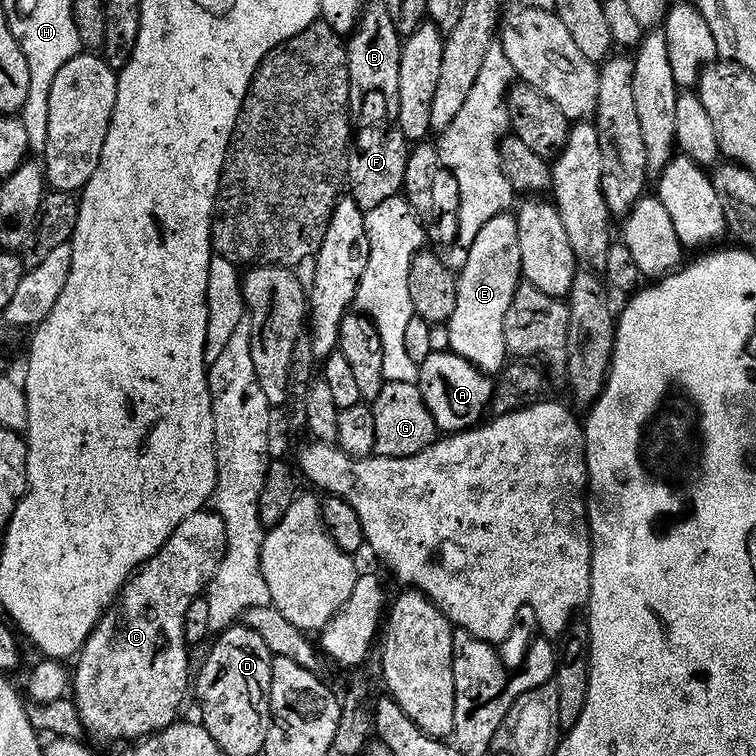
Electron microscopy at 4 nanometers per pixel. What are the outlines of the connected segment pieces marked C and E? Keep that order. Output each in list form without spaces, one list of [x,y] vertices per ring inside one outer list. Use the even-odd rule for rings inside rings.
[[[205,510],[194,514],[190,518],[186,518],[186,522],[182,522],[182,526],[175,528],[172,532],[172,537],[162,546],[162,550],[158,550],[155,556],[151,556],[143,567],[133,575],[132,579],[124,585],[123,592],[120,593],[112,607],[100,619],[100,625],[90,634],[90,638],[84,644],[84,649],[79,652],[78,659],[75,661],[75,664],[77,664],[76,672],[74,668],[74,699],[80,720],[84,724],[84,731],[89,737],[93,736],[100,744],[121,743],[120,745],[123,745],[125,742],[145,740],[146,737],[153,736],[156,732],[166,730],[170,725],[177,723],[179,716],[176,715],[179,714],[180,707],[184,704],[184,695],[187,692],[189,695],[190,692],[190,676],[188,680],[188,652],[190,652],[190,645],[184,641],[186,610],[190,610],[192,603],[205,595],[208,583],[214,578],[214,574],[218,570],[218,566],[225,554],[226,522],[222,522],[222,518],[215,510]]]
[[[505,214],[490,218],[490,222],[482,226],[478,238],[474,238],[474,246],[468,249],[464,267],[459,269],[456,282],[458,306],[454,306],[454,314],[446,325],[451,351],[469,360],[481,372],[500,374],[509,363],[504,337],[506,310],[510,310],[510,302],[514,302],[523,274],[522,250],[518,242],[518,222],[515,215]]]

